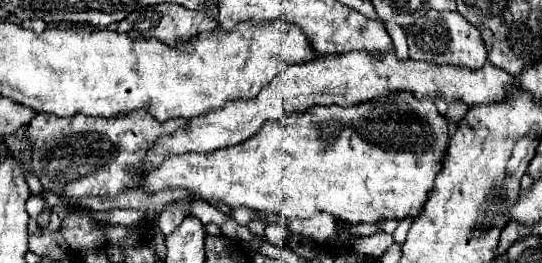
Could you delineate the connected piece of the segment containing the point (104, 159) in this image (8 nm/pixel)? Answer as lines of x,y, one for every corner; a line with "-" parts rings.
397,93
387,95
385,99
375,99
373,103
361,103
357,107
311,107
309,111
293,113
277,121
265,121
245,143
209,153
167,155
159,167
141,171
145,155
155,145
155,139
171,135
177,129
185,129
187,125
189,119
157,123
145,111
133,111
131,115
111,119
89,117
83,113
75,113
71,117
37,113
25,127
25,147
31,151
31,155
27,155
27,165
37,175
45,191
73,199
117,197
133,189
143,189
145,193
185,189
193,201
227,205
229,209
245,205
257,211
271,211
287,219
307,219
325,211
347,223
377,223
381,219
405,219
419,215
427,193
433,189
435,175
441,169
449,143
447,121
439,115
433,103
427,99
417,101
409,93

